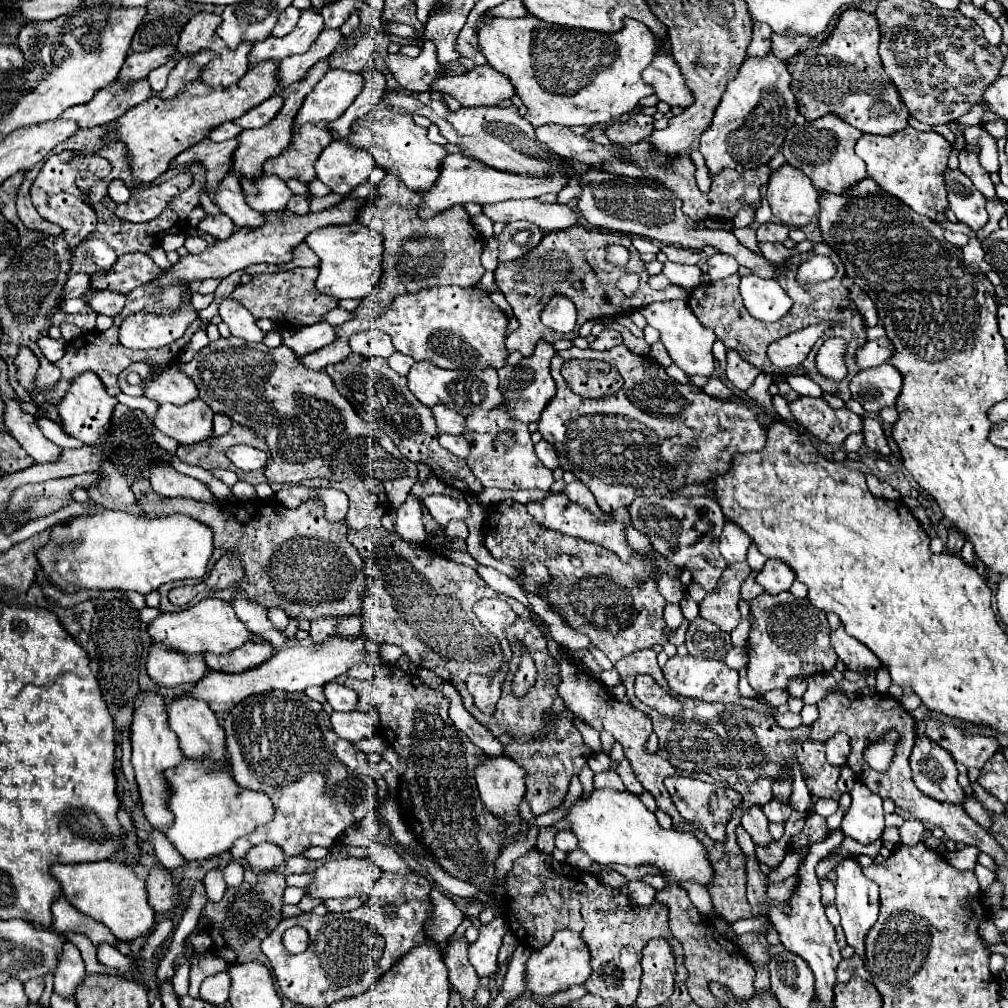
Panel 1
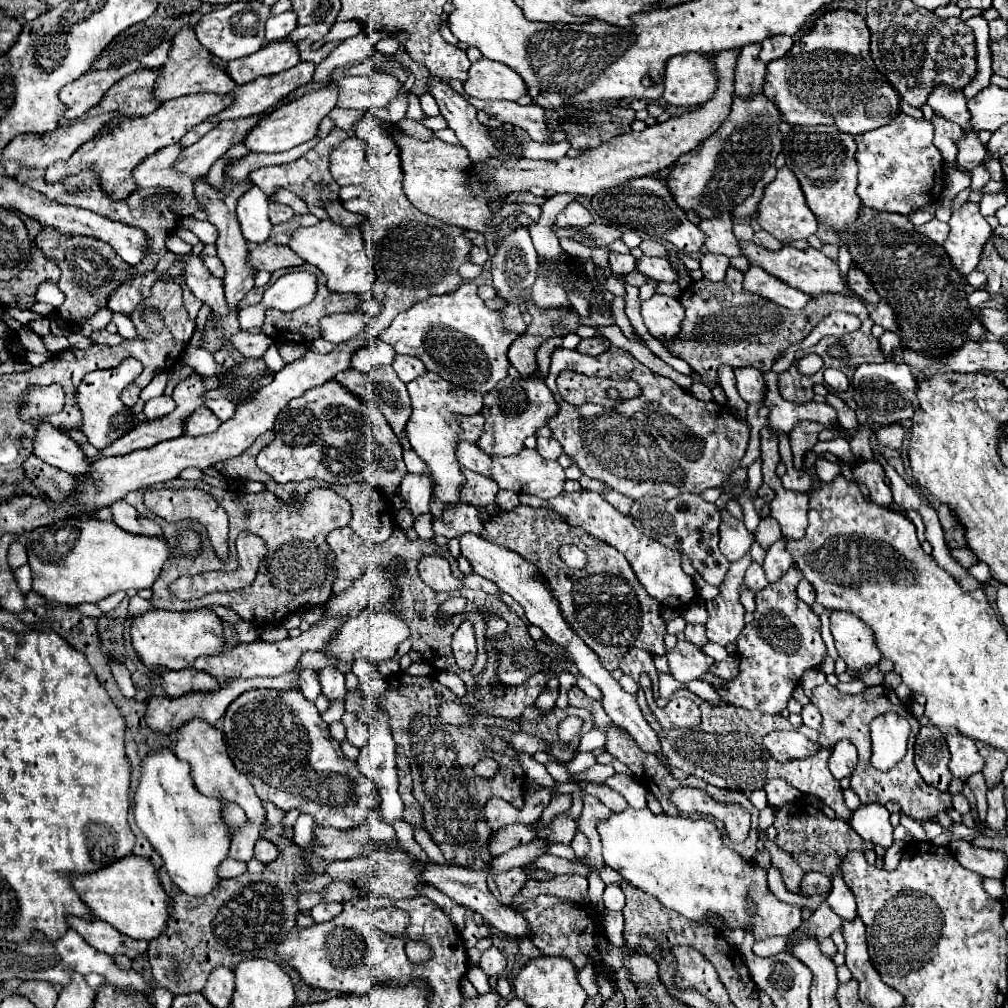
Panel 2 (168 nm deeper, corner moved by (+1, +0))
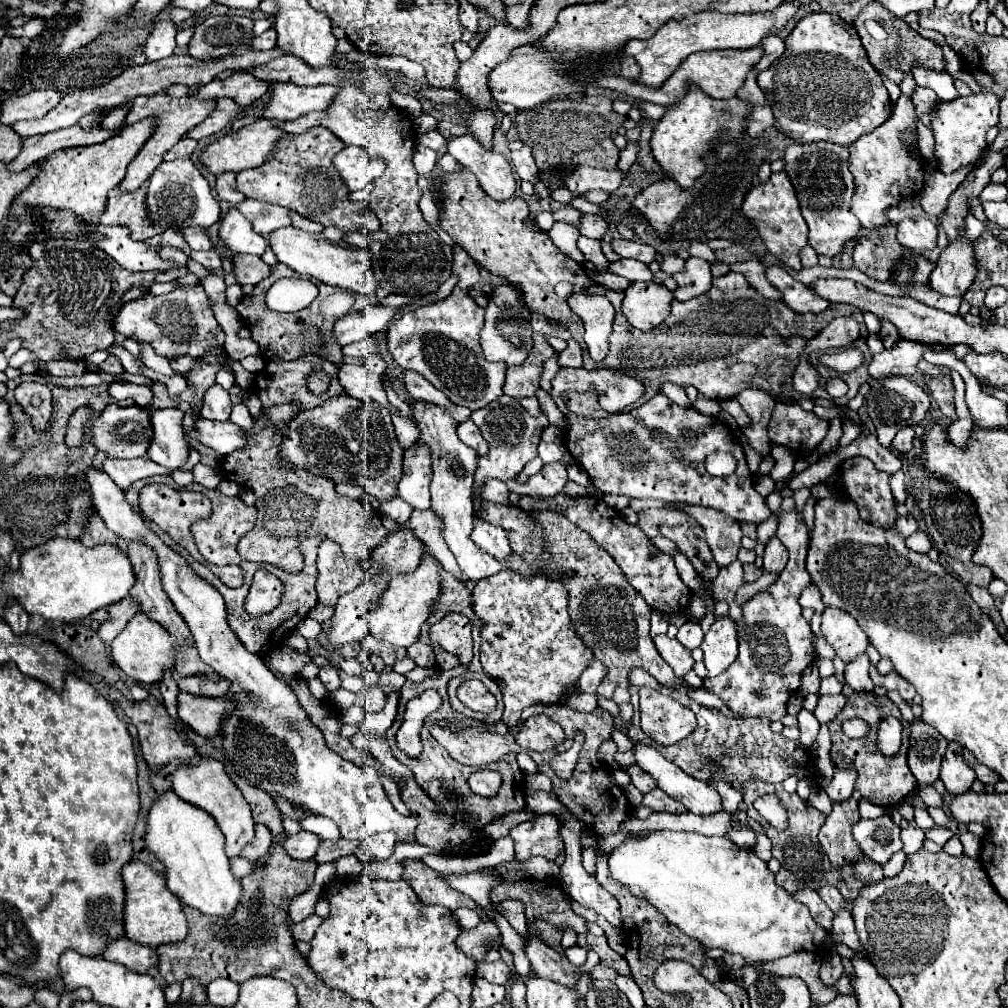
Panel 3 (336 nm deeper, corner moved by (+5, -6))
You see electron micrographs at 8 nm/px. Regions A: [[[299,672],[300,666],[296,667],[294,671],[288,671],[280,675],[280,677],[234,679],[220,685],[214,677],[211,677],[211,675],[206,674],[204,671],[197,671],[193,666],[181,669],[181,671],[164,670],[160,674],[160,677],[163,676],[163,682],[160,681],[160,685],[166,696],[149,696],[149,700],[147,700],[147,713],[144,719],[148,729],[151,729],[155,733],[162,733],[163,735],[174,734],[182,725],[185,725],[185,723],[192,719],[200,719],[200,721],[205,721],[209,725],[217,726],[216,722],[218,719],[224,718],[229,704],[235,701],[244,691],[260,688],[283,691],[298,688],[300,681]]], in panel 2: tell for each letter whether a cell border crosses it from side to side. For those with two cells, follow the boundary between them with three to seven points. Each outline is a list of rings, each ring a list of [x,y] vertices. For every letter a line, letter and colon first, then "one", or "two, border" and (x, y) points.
A: two, border (221, 685), (212, 691), (188, 692), (176, 698), (166, 696)

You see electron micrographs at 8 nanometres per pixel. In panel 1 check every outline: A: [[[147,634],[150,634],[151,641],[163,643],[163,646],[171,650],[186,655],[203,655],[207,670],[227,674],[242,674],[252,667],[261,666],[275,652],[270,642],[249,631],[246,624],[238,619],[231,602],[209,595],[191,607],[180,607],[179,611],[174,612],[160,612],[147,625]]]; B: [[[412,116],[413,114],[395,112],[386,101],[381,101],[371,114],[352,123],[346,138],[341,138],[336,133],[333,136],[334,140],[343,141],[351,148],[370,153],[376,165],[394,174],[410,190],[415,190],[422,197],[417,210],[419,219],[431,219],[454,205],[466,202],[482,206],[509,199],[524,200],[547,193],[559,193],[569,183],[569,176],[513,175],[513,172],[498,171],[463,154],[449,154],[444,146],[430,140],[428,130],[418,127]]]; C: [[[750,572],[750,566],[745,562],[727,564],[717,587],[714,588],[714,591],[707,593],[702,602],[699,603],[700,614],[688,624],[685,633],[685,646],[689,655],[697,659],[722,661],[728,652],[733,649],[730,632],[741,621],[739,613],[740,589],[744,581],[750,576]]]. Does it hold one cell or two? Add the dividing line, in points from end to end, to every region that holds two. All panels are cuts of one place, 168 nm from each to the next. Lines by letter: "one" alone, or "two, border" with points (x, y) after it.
A: two, border (261, 639), (251, 639), (223, 654), (213, 652), (202, 654)
B: two, border (448, 153), (441, 160), (433, 184), (425, 189), (415, 191)
C: two, border (699, 615), (715, 622), (729, 633)

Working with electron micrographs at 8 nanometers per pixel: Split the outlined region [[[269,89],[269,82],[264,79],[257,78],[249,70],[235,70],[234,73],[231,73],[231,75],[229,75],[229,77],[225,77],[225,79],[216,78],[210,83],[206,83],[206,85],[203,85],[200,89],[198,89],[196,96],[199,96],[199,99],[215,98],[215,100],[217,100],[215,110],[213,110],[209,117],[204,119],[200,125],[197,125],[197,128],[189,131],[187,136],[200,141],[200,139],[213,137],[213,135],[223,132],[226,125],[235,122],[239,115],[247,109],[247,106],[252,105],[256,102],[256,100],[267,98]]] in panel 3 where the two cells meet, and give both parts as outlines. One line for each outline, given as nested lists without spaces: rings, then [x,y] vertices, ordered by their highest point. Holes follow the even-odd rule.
[[[235,70],[225,79],[216,78],[206,83],[196,92],[199,99],[220,100],[234,99],[240,106],[250,106],[256,100],[267,98],[270,84],[264,79],[257,78],[249,70]]]
[[[222,98],[217,100],[215,110],[200,125],[197,125],[197,128],[189,131],[187,136],[197,141],[206,137],[213,137],[213,135],[223,132],[226,125],[235,122],[245,109],[247,106],[238,105],[234,99]]]

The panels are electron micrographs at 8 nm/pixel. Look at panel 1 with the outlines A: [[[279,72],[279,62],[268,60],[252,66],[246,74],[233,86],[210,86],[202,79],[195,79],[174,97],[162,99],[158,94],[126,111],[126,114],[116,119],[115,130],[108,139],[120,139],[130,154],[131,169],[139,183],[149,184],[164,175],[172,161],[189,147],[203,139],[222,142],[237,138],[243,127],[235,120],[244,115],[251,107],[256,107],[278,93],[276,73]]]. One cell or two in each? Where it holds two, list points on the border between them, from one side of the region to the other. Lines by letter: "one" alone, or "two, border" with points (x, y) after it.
A: two, border (234, 121), (227, 120), (215, 127), (207, 135), (208, 137)

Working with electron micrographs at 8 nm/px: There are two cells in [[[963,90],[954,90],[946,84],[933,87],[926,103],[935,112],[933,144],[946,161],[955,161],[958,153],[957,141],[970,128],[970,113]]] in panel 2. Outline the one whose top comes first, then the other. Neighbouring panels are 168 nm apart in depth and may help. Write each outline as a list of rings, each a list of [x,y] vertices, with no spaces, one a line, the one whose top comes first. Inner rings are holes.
[[[946,84],[933,87],[926,101],[935,113],[949,119],[950,122],[957,123],[965,131],[970,128],[967,102],[963,90],[954,90]]]
[[[938,113],[933,115],[932,122],[934,126],[933,144],[937,146],[938,151],[941,151],[944,160],[956,162],[957,141],[965,130]]]

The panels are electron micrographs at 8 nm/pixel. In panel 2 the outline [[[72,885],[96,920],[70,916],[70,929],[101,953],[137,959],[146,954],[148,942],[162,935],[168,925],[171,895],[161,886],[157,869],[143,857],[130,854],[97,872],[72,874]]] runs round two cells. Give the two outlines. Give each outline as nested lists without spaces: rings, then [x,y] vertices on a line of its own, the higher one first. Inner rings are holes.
[[[130,854],[97,872],[72,874],[72,885],[96,919],[110,923],[127,937],[149,942],[168,925],[171,895],[161,886],[157,869],[143,857]]]
[[[68,918],[70,929],[77,931],[93,949],[110,956],[125,956],[131,960],[146,954],[148,941],[133,939],[119,933],[106,921]]]

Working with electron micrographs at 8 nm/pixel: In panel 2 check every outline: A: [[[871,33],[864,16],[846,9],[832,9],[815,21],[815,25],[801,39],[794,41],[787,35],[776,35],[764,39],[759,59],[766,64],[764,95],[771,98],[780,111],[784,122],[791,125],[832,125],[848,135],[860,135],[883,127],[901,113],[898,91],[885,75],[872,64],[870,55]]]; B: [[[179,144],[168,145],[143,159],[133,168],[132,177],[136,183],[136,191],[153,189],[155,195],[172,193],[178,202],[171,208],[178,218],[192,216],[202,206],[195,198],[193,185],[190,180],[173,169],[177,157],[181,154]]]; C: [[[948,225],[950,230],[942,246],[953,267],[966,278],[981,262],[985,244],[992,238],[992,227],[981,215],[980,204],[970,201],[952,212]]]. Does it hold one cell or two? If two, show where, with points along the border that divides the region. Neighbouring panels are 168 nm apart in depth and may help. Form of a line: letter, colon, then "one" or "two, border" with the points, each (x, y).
A: two, border (794, 41), (784, 54), (766, 64)
B: one
C: one

